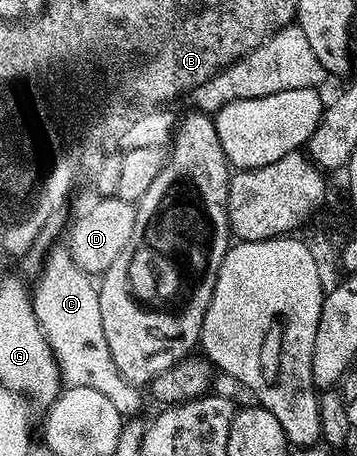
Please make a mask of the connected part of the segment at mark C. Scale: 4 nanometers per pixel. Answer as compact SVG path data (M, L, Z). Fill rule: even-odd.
M57 241L46 251L39 276L36 286L31 290L34 313L55 354L62 381L73 387L96 389L97 392L108 397L113 408L117 409L124 418L137 415L143 406L142 391L125 381L113 363L113 356L110 355L109 344L106 343L105 330L101 323L98 287L90 275L77 267L72 258L70 245L66 241Z

